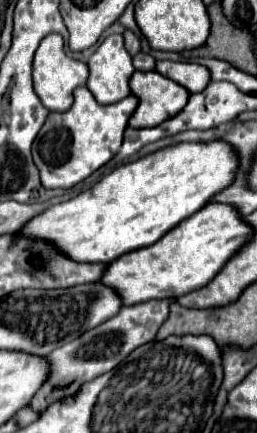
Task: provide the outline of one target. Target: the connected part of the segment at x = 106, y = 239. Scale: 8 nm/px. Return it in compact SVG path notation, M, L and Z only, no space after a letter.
M176 143L134 163L126 163L78 197L52 205L20 231L50 239L60 251L82 263L112 263L116 257L154 245L186 217L200 211L214 195L232 185L238 153L230 143Z

